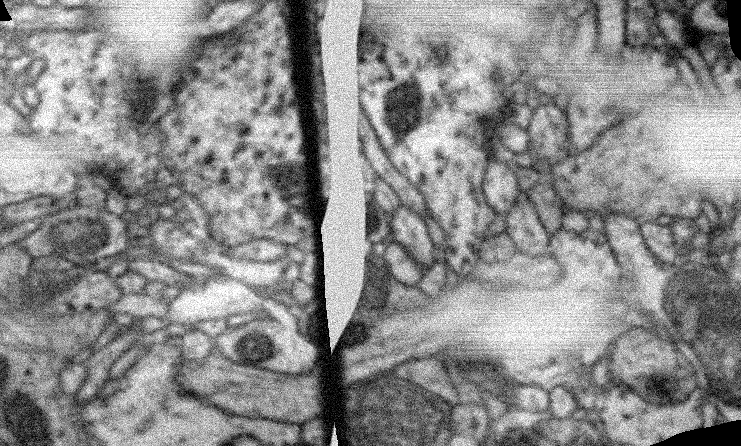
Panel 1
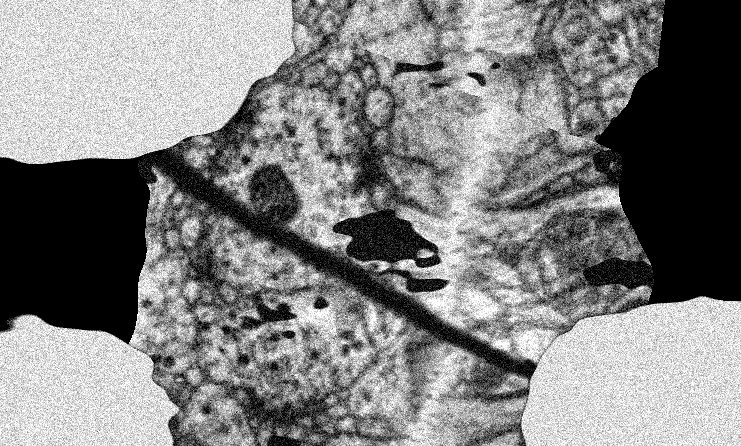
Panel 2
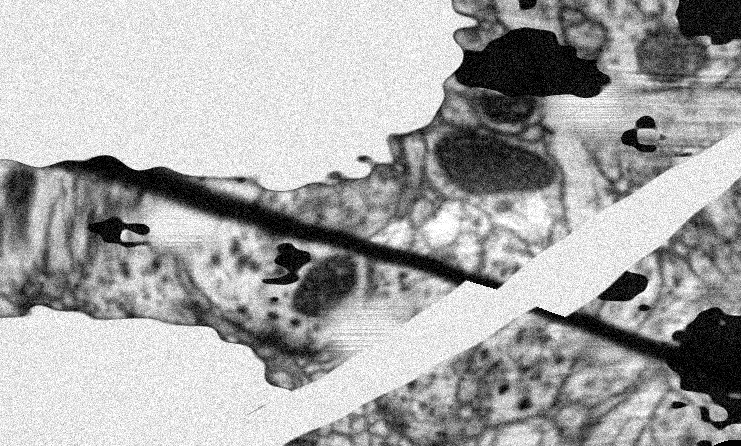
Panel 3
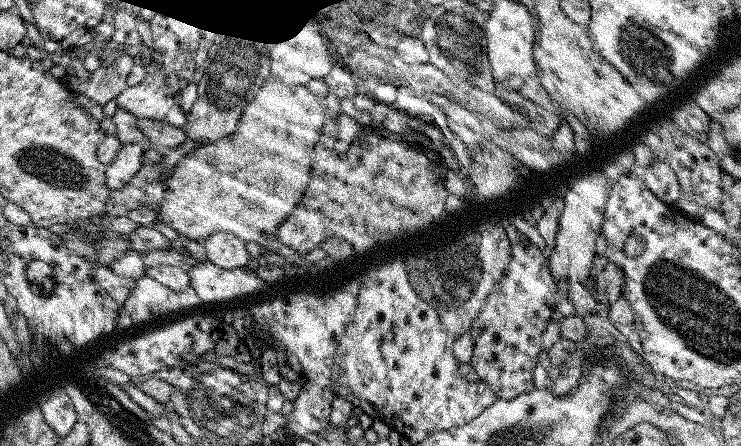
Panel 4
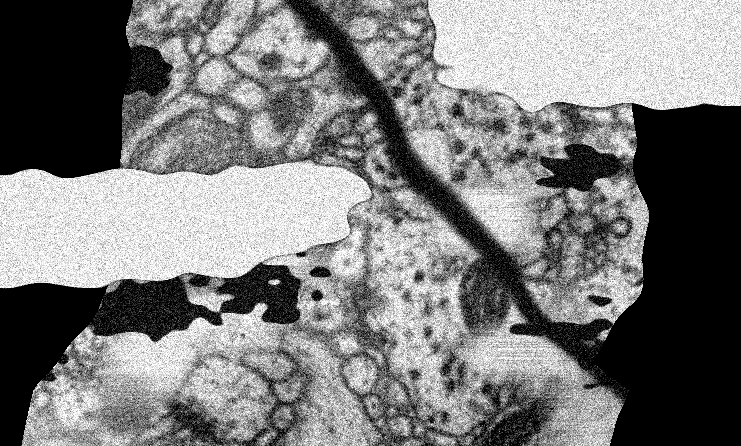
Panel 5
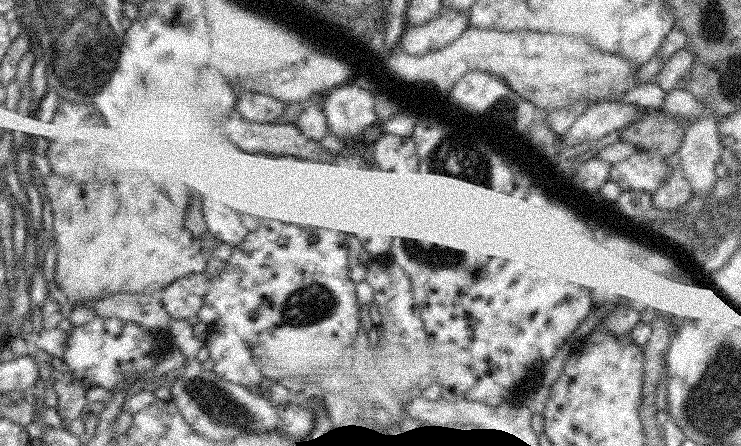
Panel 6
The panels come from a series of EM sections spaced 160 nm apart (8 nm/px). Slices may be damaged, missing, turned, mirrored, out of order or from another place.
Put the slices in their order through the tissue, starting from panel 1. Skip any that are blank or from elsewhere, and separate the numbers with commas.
1, 6, 5, 2, 3, 4

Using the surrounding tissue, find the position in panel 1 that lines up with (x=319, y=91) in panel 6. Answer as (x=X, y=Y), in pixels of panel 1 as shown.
(x=442, y=277)

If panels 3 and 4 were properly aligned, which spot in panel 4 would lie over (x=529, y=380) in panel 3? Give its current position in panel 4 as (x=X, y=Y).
(x=514, y=360)

